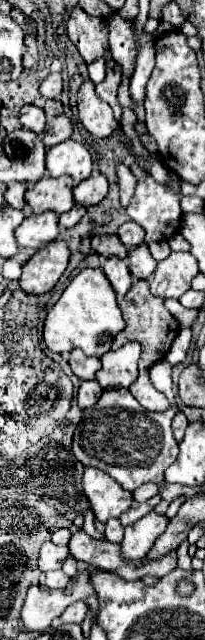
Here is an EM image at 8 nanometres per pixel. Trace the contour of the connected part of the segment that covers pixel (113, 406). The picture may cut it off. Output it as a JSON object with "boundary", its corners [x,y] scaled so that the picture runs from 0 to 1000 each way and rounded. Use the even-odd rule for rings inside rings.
{"boundary":[[[776,563],[776,569],[746,569],[727,575],[727,591],[746,606],[795,613],[824,625],[824,638],[795,644],[727,644],[698,634],[668,631],[668,625],[639,619],[620,606],[551,606],[512,609],[463,634],[405,641],[405,656],[376,663],[366,681],[356,681],[356,709],[405,728],[454,728],[502,738],[522,738],[571,756],[590,756],[610,766],[649,769],[707,753],[795,753],[805,731],[834,728],[844,719],[863,719],[863,691],[844,684],[834,656],[873,644],[854,631],[854,616],[834,609],[834,569],[815,563]],[[532,716],[649,716],[668,722],[727,719],[737,725],[532,725]]]}

